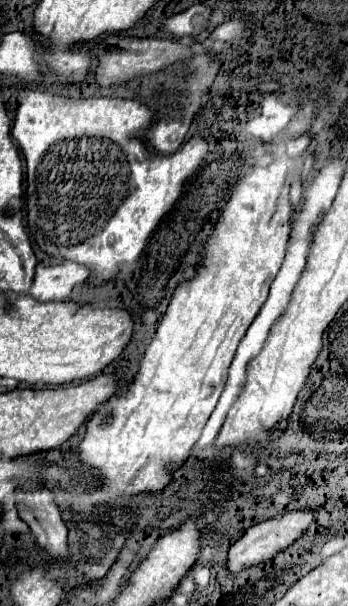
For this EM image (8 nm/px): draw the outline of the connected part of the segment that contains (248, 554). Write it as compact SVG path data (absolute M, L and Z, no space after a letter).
M305 508L305 510L293 510L293 512L283 514L283 516L269 518L261 524L251 526L239 540L235 540L231 544L229 556L227 556L227 570L231 574L239 574L241 570L247 570L251 566L257 566L257 564L263 564L263 562L271 560L273 556L283 552L287 546L291 546L295 540L299 540L313 522L315 522L315 510Z

